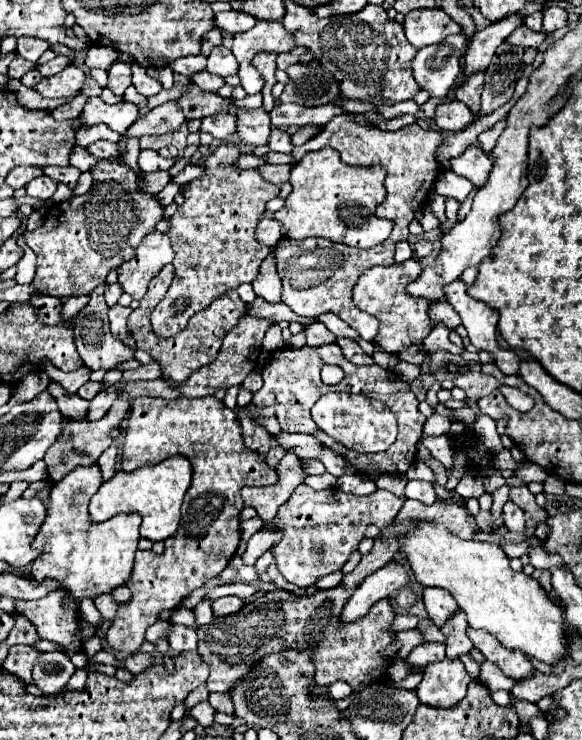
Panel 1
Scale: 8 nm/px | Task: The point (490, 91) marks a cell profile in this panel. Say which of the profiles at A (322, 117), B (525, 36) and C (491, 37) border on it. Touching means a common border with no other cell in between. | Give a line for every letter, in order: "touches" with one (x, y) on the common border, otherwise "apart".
A: apart
B: touches (515, 44)
C: touches (493, 54)

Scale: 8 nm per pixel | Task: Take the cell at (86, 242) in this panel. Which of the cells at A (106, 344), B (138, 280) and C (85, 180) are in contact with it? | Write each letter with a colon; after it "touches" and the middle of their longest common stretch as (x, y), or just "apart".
A: touches (96, 286)
B: touches (136, 248)
C: touches (89, 188)

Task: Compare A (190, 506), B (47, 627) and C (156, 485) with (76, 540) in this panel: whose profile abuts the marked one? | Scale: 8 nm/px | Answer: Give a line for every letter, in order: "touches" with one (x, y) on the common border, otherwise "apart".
A: touches (133, 567)
B: touches (69, 594)
C: touches (88, 509)

